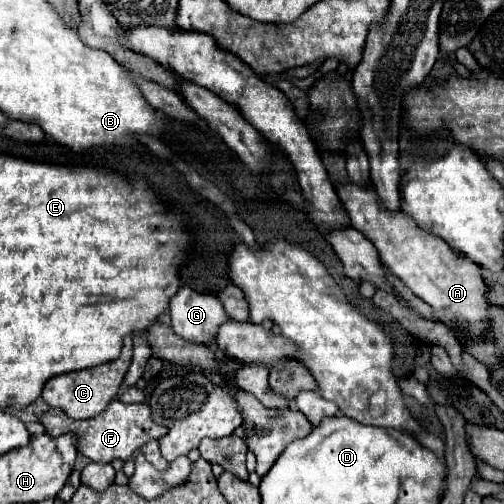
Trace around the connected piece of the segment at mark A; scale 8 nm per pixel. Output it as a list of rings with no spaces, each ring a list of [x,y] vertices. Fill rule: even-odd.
[[[353,181],[337,187],[337,195],[345,205],[351,219],[351,227],[361,231],[379,251],[381,263],[387,265],[401,281],[425,303],[433,307],[433,319],[471,331],[471,335],[483,335],[487,323],[489,301],[485,297],[487,287],[483,283],[481,267],[459,253],[455,253],[443,239],[421,229],[407,213],[389,211],[377,197],[375,189],[359,187]]]

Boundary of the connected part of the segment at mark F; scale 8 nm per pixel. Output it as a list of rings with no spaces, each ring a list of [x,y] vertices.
[[[113,399],[103,413],[93,419],[71,419],[67,413],[57,409],[47,409],[41,417],[45,431],[51,437],[59,437],[65,433],[73,433],[79,439],[79,451],[97,463],[111,463],[113,459],[129,459],[135,451],[139,451],[149,439],[161,439],[167,433],[167,427],[161,427],[153,421],[151,409],[147,403],[121,403]]]

